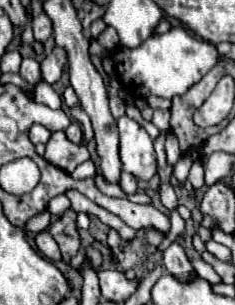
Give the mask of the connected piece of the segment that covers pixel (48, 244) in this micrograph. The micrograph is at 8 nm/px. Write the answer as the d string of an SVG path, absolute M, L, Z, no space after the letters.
M39 232L39 234L35 236L35 244L37 244L37 248L39 248L49 260L61 260L59 246L57 246L57 242L53 240L53 236L49 236L47 232Z

